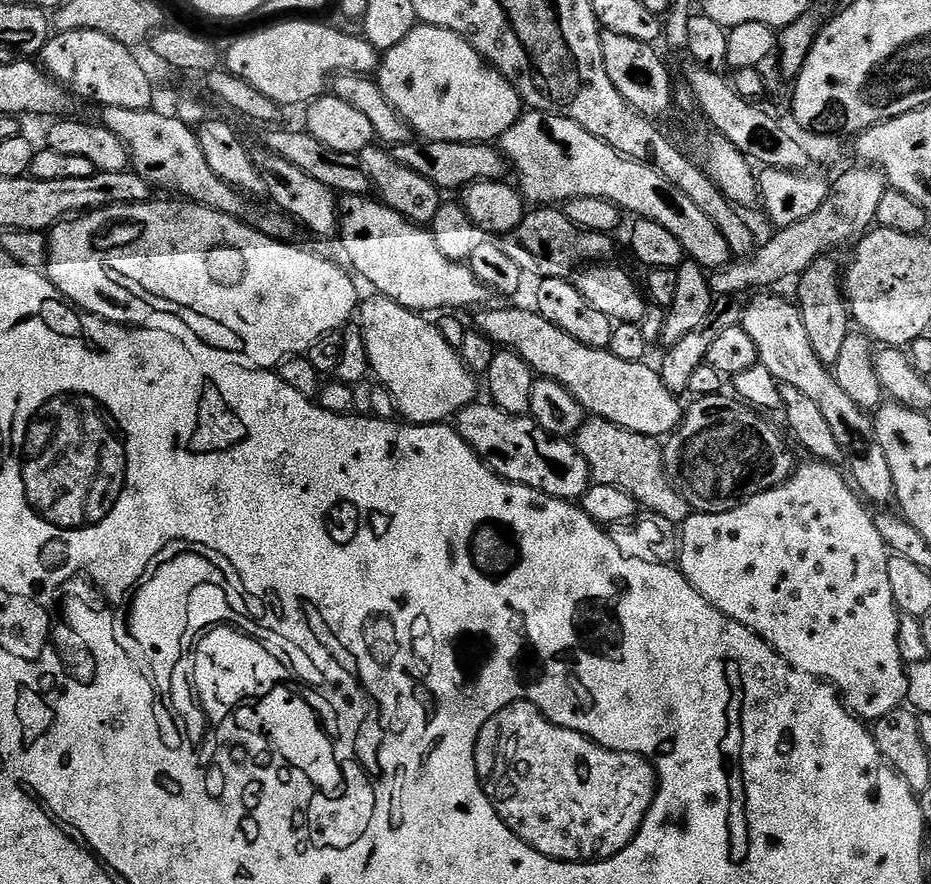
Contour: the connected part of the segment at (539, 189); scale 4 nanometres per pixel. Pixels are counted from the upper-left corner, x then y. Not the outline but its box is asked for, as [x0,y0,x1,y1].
[498,111,730,270]

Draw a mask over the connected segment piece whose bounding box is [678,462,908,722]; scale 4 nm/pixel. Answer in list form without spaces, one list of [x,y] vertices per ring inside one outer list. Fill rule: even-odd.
[[[807,463],[801,468],[799,465],[785,484],[779,484],[777,488],[771,488],[750,498],[745,504],[739,504],[733,512],[719,512],[718,514],[696,512],[689,516],[679,529],[678,567],[680,573],[690,582],[690,586],[694,586],[694,590],[698,590],[698,594],[702,594],[702,598],[706,598],[723,616],[734,618],[734,622],[742,622],[742,626],[754,630],[798,671],[809,672],[820,680],[828,681],[839,692],[840,699],[844,701],[844,707],[857,719],[875,722],[878,718],[901,707],[907,701],[908,696],[908,674],[905,665],[903,663],[900,665],[902,653],[898,646],[898,622],[901,613],[894,602],[894,594],[890,594],[890,578],[886,574],[890,553],[882,542],[882,534],[878,534],[878,526],[873,513],[867,512],[869,509],[865,501],[846,479],[845,473],[834,464]]]

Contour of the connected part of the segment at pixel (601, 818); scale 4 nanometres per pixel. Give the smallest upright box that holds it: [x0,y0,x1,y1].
[474,700,664,864]

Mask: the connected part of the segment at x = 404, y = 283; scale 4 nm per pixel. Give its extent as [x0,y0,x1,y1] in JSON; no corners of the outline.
[338,195,490,314]

